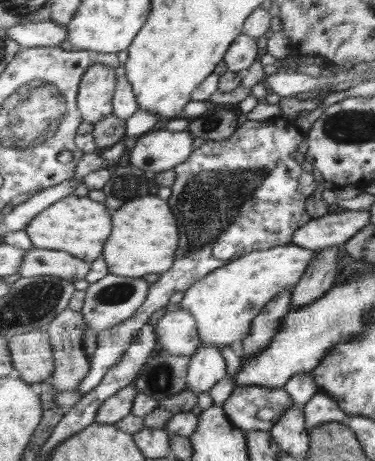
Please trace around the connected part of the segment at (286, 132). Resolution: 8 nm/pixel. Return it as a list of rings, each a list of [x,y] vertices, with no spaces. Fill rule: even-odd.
[[[280,115],[266,121],[246,120],[230,138],[205,141],[191,158],[173,168],[175,182],[168,204],[178,225],[178,250],[173,255],[174,264],[151,284],[147,300],[130,319],[98,333],[96,350],[90,357],[90,370],[75,388],[80,396],[99,386],[104,375],[138,338],[148,318],[170,303],[172,294],[192,287],[204,276],[240,256],[292,243],[299,228],[310,223],[306,200],[314,194],[316,184],[292,158],[292,152],[298,150],[300,142],[302,134]],[[218,240],[230,240],[236,244],[236,252],[231,258],[221,260],[214,257],[212,248]]]

